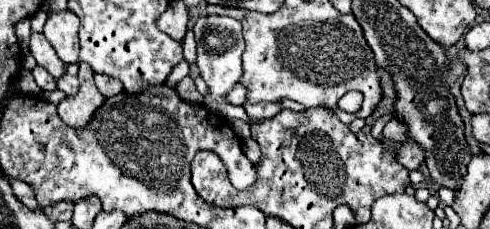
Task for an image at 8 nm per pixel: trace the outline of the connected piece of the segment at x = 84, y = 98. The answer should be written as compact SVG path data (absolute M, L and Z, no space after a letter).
M79 64L79 92L75 96L65 98L63 102L57 104L57 112L61 116L61 120L75 130L85 128L91 122L91 116L95 114L95 110L103 104L103 96L101 92L95 88L93 82L93 70L87 64Z

